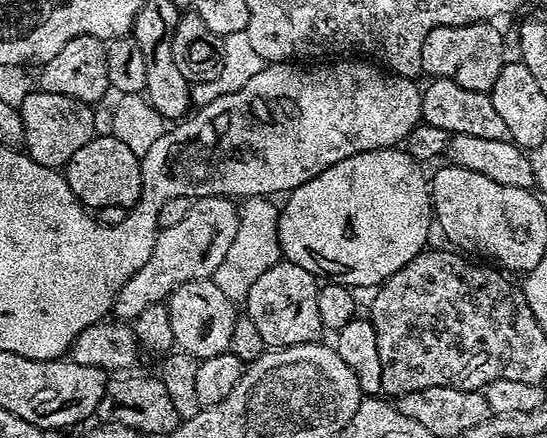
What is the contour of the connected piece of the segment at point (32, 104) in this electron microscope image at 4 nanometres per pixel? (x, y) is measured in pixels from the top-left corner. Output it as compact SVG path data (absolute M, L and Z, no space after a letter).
M32 90L17 107L23 123L22 147L27 155L33 158L33 162L46 168L62 169L69 162L69 158L73 158L73 154L77 154L81 146L85 146L85 142L97 135L96 109L77 98L65 98L65 94Z

